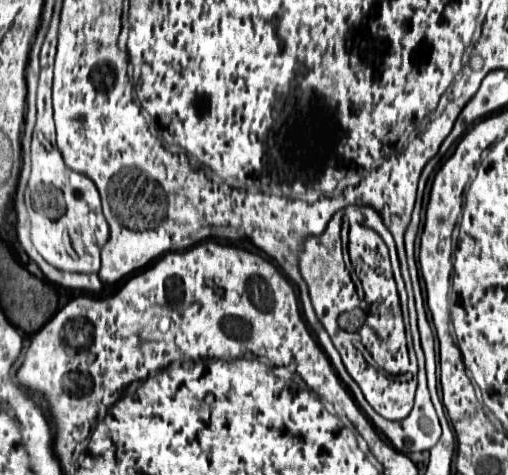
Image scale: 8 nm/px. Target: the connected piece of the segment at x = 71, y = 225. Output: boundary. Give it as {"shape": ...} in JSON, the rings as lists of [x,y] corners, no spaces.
{"shape":[[[36,133],[31,142],[31,161],[24,199],[32,220],[32,242],[36,250],[58,270],[98,272],[100,250],[108,240],[108,224],[102,216],[98,190],[86,176],[70,172],[58,149],[48,152]]]}

